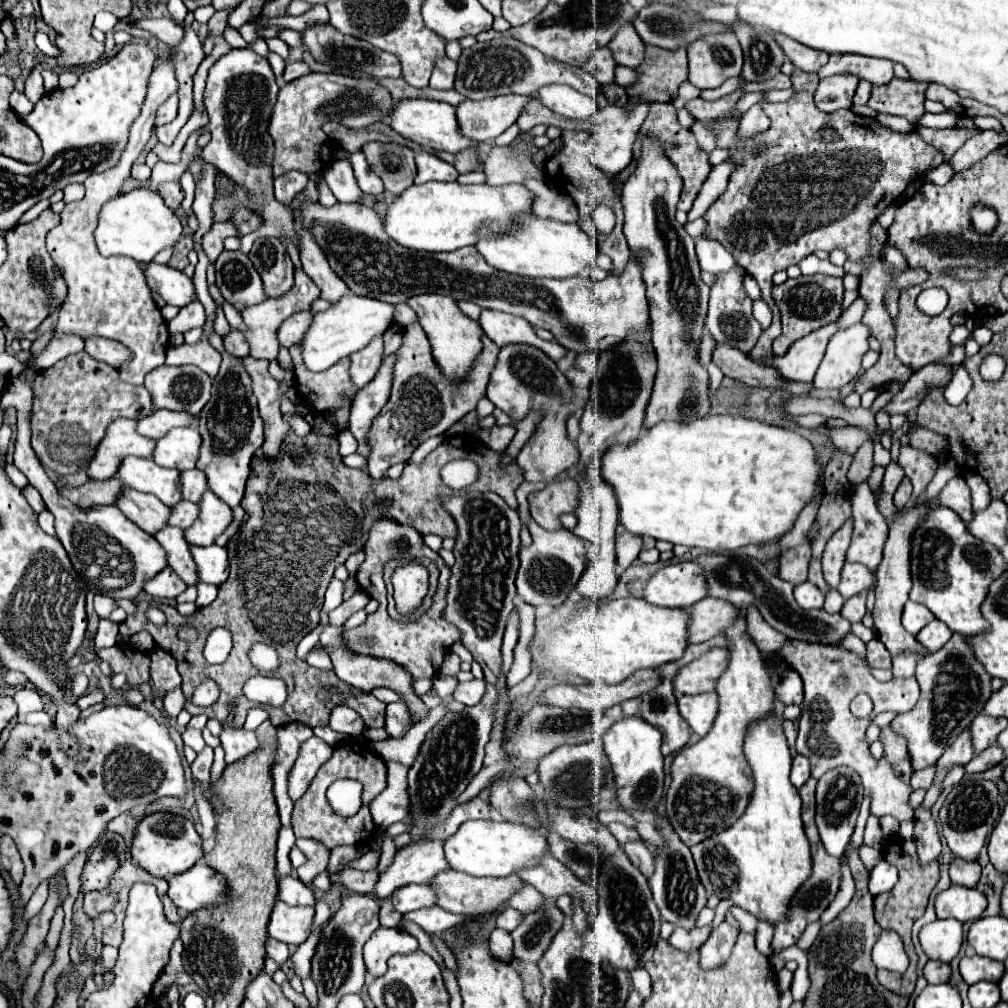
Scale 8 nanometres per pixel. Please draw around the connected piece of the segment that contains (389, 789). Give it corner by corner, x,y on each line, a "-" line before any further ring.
388,762
388,786
372,802
372,818
376,826
388,828
394,822
410,818
410,796
408,796
408,770
396,762

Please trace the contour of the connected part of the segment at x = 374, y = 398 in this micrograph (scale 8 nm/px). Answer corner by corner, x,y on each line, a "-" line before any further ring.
390,354
376,376
368,382
368,386
362,386
360,392
356,394
352,402
352,414
350,414
350,426
348,430
358,442
358,454
368,460
370,456
370,446
368,446
368,430
372,426
372,418
384,408
390,396
390,386
392,386
392,368
394,368
395,355

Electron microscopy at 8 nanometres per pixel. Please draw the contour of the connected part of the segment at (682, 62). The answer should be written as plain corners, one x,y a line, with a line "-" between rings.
646,46
646,60
636,72
638,82
628,88
630,100
662,102
662,98
674,98
678,84
688,78
686,48
670,52
664,48

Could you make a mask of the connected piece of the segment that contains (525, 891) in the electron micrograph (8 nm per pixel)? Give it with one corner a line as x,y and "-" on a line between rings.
524,886
520,890
520,894
514,894
514,898
510,900
510,906
520,910
522,914
530,914
530,912
538,912
544,908
544,896
538,894
538,890
534,890
534,886

